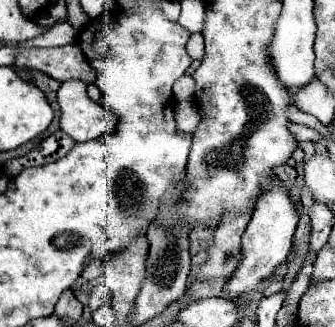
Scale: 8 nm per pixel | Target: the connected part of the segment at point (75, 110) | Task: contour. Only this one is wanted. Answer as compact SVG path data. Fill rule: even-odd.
M64 81L58 89L60 129L74 141L102 137L116 127L116 117L92 101L82 81Z

